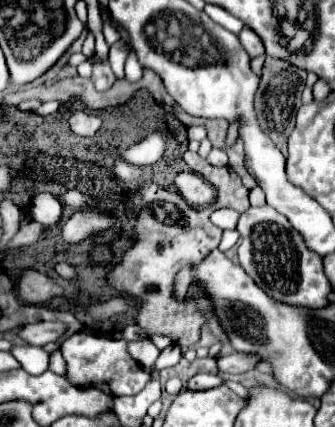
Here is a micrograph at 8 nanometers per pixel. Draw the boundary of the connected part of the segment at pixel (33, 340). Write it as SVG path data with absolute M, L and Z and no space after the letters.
M45 321L45 323L35 323L35 325L25 325L23 331L19 333L29 345L47 345L55 343L65 335L67 327L61 321Z

